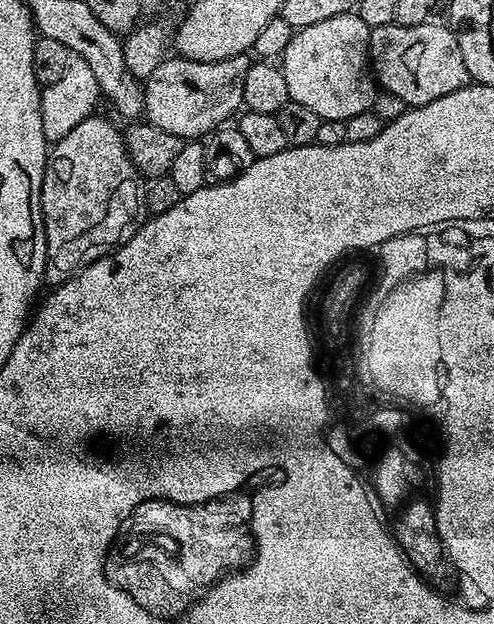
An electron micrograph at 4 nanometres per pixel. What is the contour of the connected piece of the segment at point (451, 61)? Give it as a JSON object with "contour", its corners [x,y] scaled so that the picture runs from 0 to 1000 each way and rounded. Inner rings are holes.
{"contour":[[[796,37],[749,48],[747,101],[753,104],[755,120],[781,147],[791,147],[802,159],[816,160],[816,168],[854,173],[866,163],[883,163],[883,157],[899,157],[899,151],[915,151],[941,141],[951,128],[947,112],[939,106],[939,87],[931,87],[931,74],[917,51],[901,37],[879,37],[826,42],[814,74],[822,93],[814,93],[810,103],[798,106],[789,128],[781,128],[781,48],[806,48],[806,38]]]}

